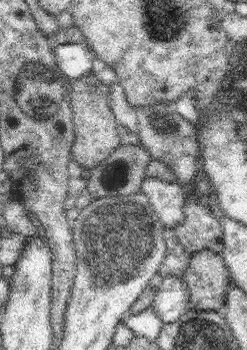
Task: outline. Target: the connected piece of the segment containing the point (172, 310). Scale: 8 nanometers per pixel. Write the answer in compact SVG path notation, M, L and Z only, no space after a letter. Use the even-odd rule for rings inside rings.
M164 278L160 288L156 290L156 296L154 296L154 302L152 302L152 308L154 308L154 314L164 322L176 322L186 310L188 310L188 286L184 284L182 278Z

